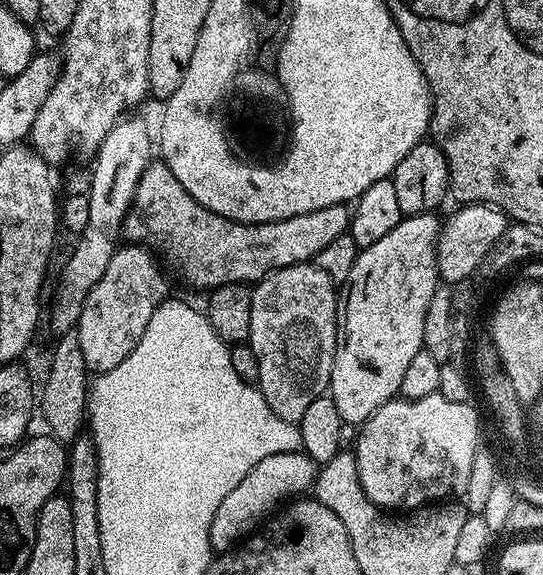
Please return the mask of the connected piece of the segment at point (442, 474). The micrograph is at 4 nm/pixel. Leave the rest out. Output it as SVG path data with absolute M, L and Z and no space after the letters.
M437 392L421 398L397 396L378 408L378 412L359 427L360 435L354 447L358 480L364 495L388 512L411 512L425 504L459 499L466 492L474 456L482 446L480 418L474 407L472 402L446 400L446 396Z

